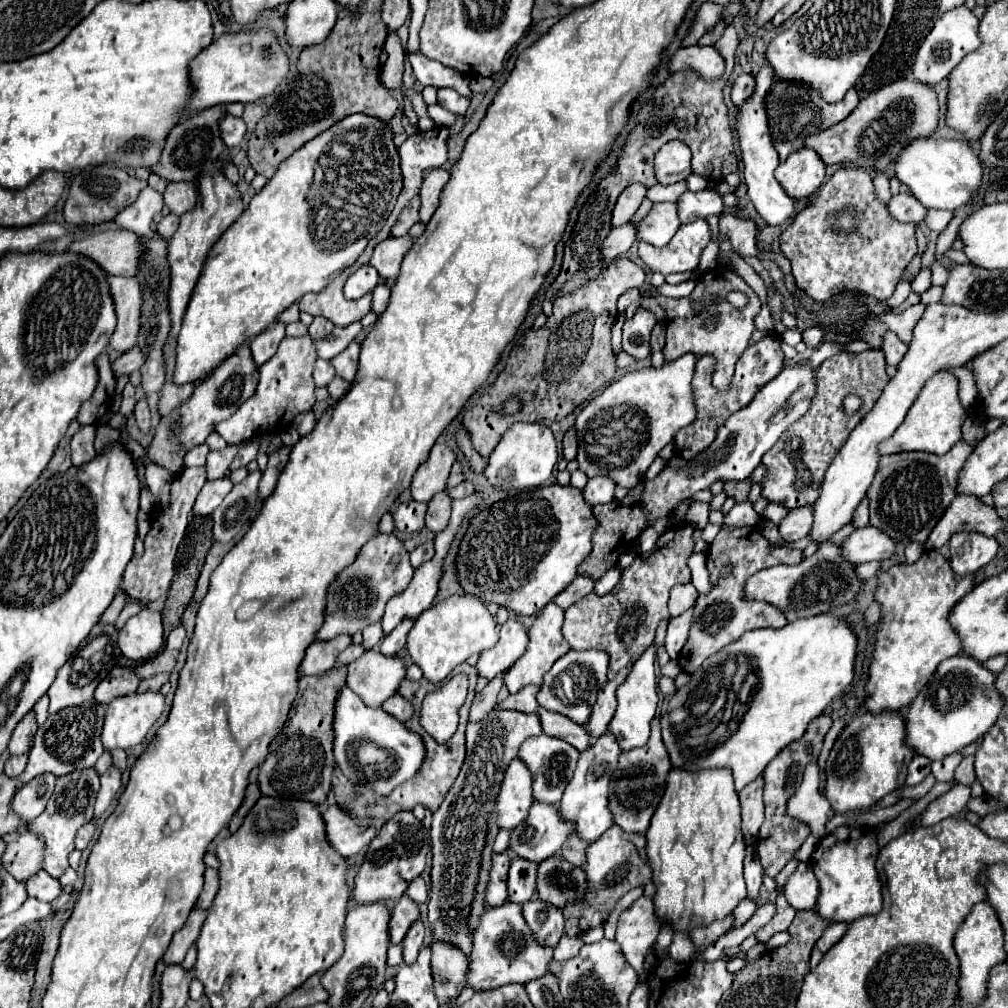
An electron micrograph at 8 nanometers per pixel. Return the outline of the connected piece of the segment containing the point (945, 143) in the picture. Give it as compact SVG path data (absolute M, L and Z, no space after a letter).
M916 138L896 156L896 178L926 206L940 210L958 210L966 204L974 190L982 186L982 164L966 140L934 140Z

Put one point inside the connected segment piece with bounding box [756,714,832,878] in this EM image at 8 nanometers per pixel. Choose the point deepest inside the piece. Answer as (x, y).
(779, 837)

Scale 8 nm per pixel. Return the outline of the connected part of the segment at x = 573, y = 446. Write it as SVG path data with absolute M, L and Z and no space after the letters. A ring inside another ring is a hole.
M570 428L564 438L562 438L562 456L566 460L574 460L576 458L576 450L578 450L578 442L576 442L576 432Z

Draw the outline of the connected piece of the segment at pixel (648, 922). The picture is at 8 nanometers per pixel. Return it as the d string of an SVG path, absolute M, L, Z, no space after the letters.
M640 896L630 908L626 908L618 918L618 928L614 940L620 944L622 954L628 964L638 972L640 978L646 976L642 964L646 952L654 946L660 932L660 922L654 914L654 902Z

